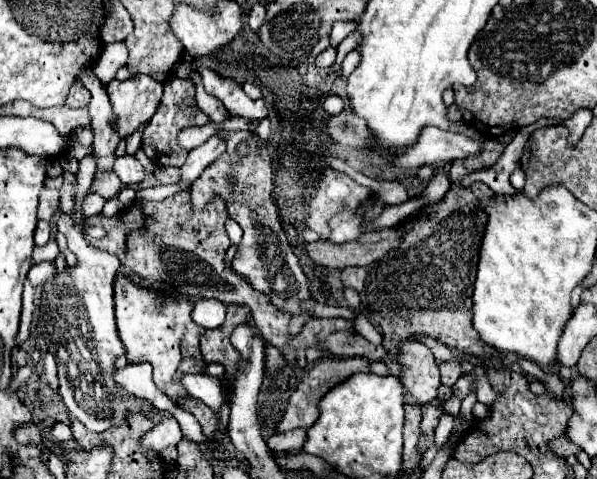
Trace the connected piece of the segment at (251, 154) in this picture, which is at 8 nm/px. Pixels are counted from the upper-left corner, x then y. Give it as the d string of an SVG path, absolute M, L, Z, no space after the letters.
M253 135L247 139L249 151L247 155L227 155L223 153L217 157L193 183L191 187L191 207L193 211L201 213L205 211L207 203L215 197L225 199L229 217L235 219L243 229L243 239L237 247L237 255L231 261L231 267L241 277L247 277L251 287L255 287L261 293L267 293L271 301L293 315L289 333L295 335L303 323L311 317L309 313L301 311L299 301L307 299L309 293L309 281L299 265L297 255L293 253L287 235L281 227L281 221L277 219L277 205L273 201L273 167L267 147L259 147L261 139L259 135Z

